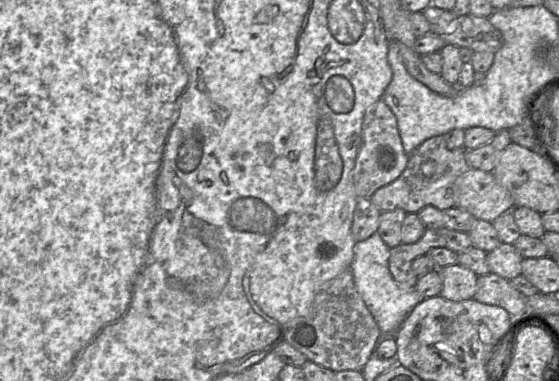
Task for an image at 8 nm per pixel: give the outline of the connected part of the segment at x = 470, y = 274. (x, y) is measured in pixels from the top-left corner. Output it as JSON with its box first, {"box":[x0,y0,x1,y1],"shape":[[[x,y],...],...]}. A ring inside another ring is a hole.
{"box":[438,263,478,301],"shape":[[[459,263],[438,269],[442,276],[442,289],[439,294],[441,297],[452,301],[474,297],[478,276],[472,270]]]}

